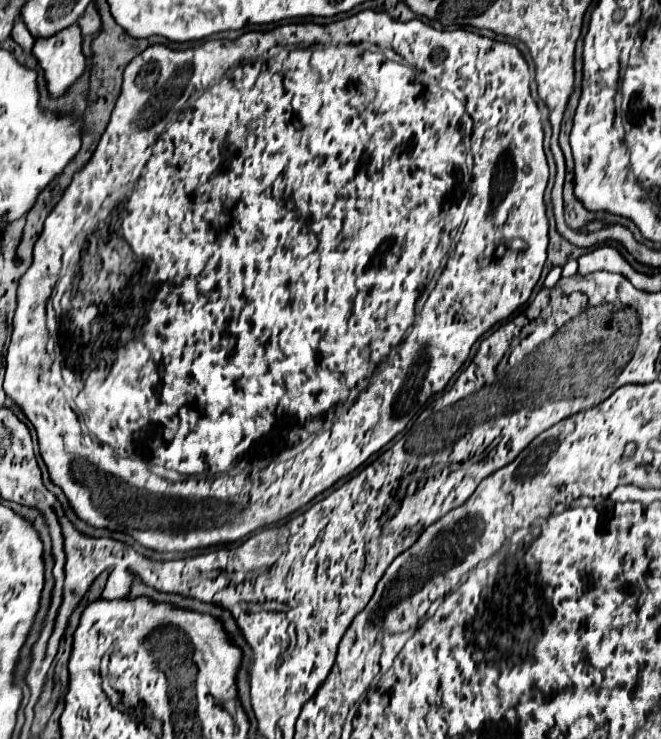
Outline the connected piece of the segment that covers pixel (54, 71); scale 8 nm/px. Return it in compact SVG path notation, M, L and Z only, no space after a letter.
M72 24L48 38L36 38L32 54L46 72L52 98L60 98L86 68L78 24Z

